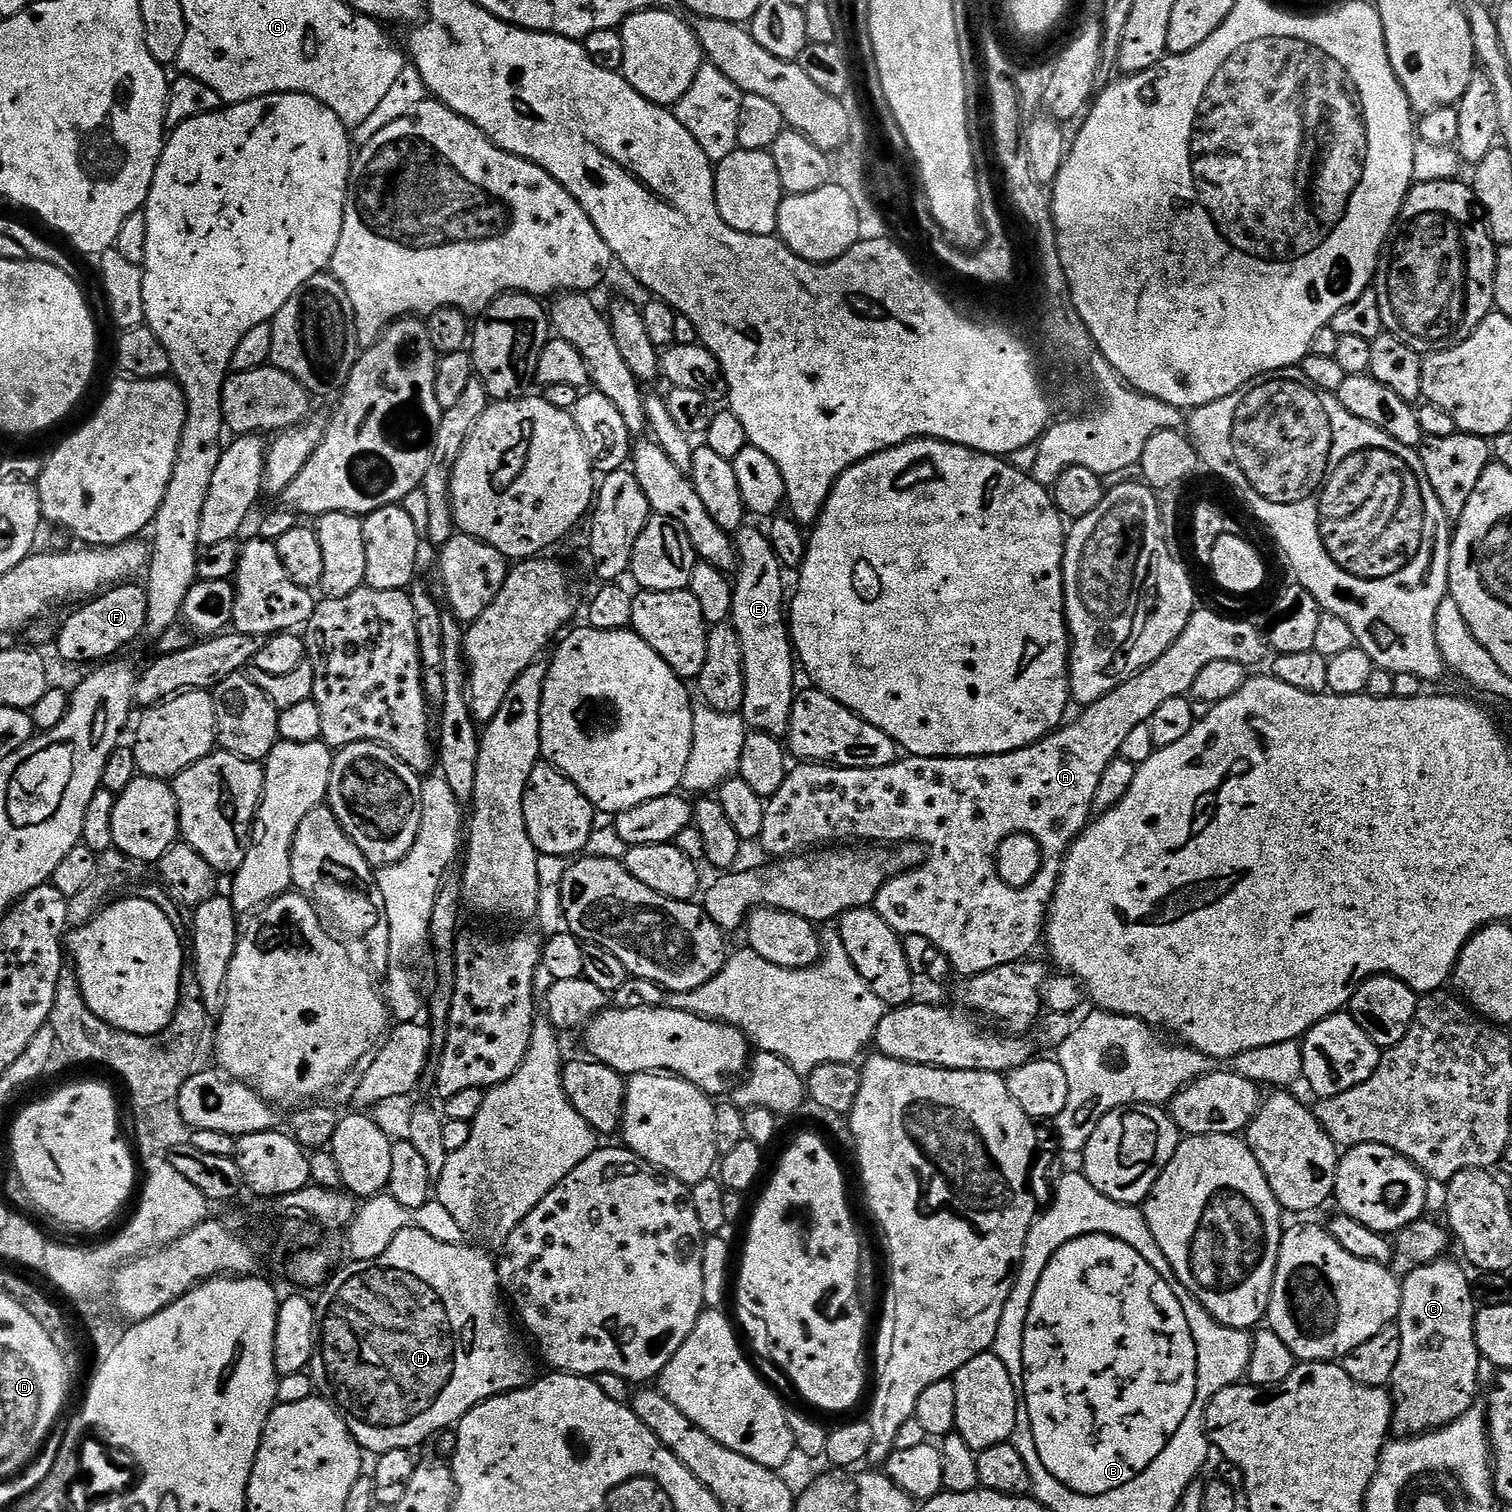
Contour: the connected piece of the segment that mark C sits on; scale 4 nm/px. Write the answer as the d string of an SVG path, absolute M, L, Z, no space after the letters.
M1441 1258L1429 1264L1413 1267L1411 1269L1412 1273L1406 1278L1403 1277L1400 1286L1400 1315L1398 1317L1398 1327L1402 1334L1402 1354L1398 1357L1398 1367L1394 1369L1394 1378L1390 1385L1392 1394L1391 1431L1397 1437L1407 1438L1409 1436L1422 1436L1426 1432L1435 1432L1437 1428L1444 1428L1447 1424L1453 1424L1455 1420L1462 1418L1462 1414L1466 1414L1477 1403L1476 1387L1480 1384L1480 1364L1482 1365L1482 1357L1476 1341L1478 1303L1476 1304L1475 1298L1472 1297L1472 1284L1468 1281L1467 1274L1464 1273L1465 1265L1460 1264L1455 1264L1452 1258Z

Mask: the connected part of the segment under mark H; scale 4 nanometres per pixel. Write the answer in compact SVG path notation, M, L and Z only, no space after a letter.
M409 1226L396 1235L394 1242L390 1242L390 1246L378 1258L352 1260L340 1273L337 1271L323 1285L322 1291L319 1293L319 1295L321 1294L320 1300L315 1301L318 1339L316 1353L312 1355L310 1375L316 1384L317 1393L340 1413L350 1434L360 1443L360 1447L365 1453L379 1454L403 1448L416 1450L419 1444L426 1443L435 1432L440 1432L443 1428L448 1427L451 1429L459 1424L461 1418L474 1406L495 1396L501 1396L519 1388L527 1388L537 1375L536 1364L532 1361L531 1354L524 1349L524 1344L520 1341L520 1336L516 1333L516 1328L512 1325L507 1310L504 1309L506 1300L502 1295L497 1261L493 1257L491 1260L482 1249L471 1248L470 1244L468 1242L463 1244L438 1242L423 1228Z

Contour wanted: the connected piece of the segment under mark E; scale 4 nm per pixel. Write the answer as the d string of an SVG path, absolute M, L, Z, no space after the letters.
M745 526L735 533L734 556L738 563L734 568L736 580L734 576L730 623L738 634L742 658L746 662L746 703L742 715L751 731L784 738L788 735L792 701L797 691L792 681L794 649L786 623L786 572L774 554L772 543L761 529L759 532L756 528Z

